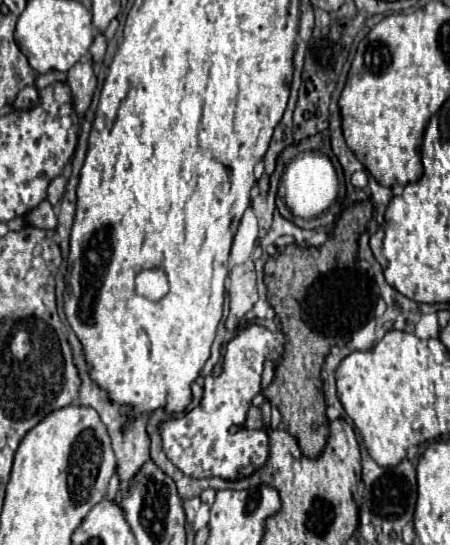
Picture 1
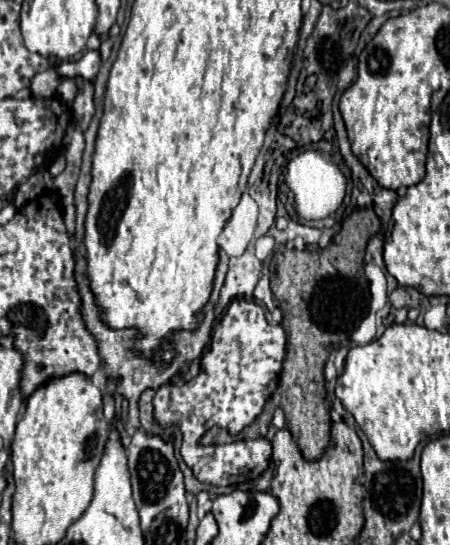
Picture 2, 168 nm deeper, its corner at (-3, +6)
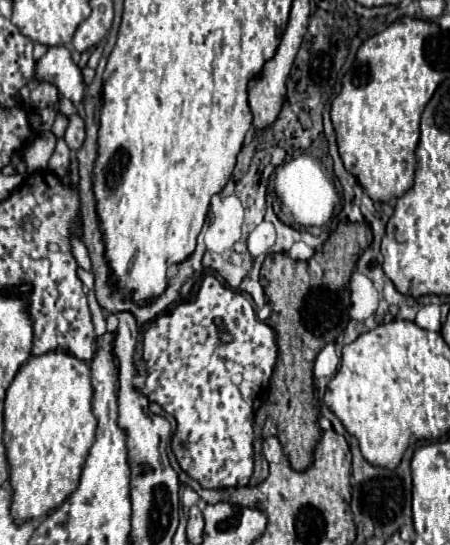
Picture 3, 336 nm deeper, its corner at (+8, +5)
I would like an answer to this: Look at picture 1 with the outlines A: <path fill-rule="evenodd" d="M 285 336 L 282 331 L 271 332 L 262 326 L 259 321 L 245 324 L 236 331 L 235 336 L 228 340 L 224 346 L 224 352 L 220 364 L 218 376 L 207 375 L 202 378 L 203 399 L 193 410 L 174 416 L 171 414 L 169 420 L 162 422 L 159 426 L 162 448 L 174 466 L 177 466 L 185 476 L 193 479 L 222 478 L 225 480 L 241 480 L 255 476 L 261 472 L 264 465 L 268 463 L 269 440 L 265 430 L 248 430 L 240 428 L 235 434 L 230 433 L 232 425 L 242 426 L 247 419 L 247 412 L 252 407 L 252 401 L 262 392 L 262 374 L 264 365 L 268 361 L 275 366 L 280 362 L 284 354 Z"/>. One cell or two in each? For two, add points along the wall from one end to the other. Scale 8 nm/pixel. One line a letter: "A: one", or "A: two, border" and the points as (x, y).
A: one

